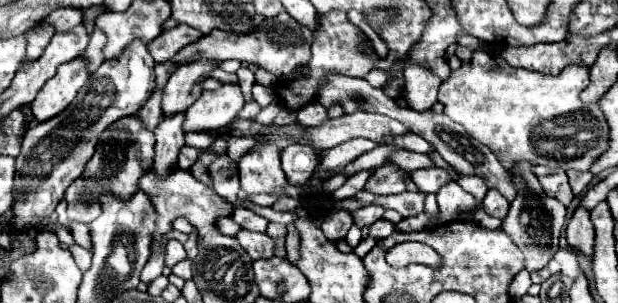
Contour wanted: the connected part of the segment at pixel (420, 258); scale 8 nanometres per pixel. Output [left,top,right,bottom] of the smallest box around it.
[389,242,439,268]

